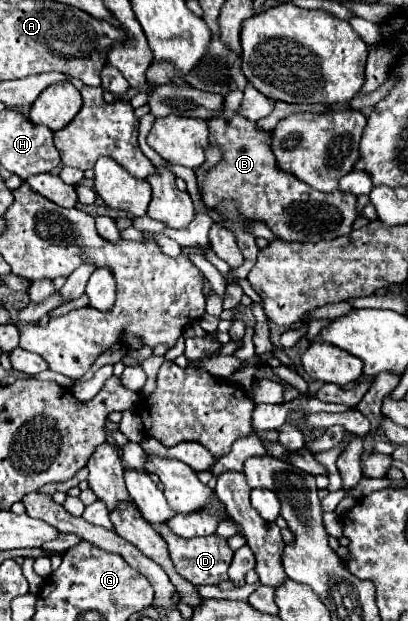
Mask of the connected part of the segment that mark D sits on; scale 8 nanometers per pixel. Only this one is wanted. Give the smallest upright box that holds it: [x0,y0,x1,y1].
[154,526,234,584]

